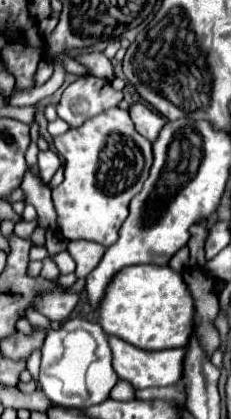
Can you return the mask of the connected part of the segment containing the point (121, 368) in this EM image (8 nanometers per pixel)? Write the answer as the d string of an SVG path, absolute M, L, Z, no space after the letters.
M108 337L112 355L114 355L114 371L118 379L128 381L134 389L146 389L146 387L168 387L174 385L182 377L182 359L184 349L164 349L164 351L144 351L138 349L118 337Z

